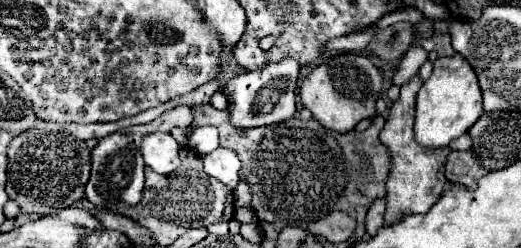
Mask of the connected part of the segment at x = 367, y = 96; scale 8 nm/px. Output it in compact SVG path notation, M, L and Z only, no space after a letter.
M343 54L343 56L329 58L321 66L317 66L301 82L299 96L301 96L303 106L313 112L313 118L317 122L321 122L329 130L347 134L361 120L375 116L375 102L381 96L381 90L383 90L383 78L369 58Z

